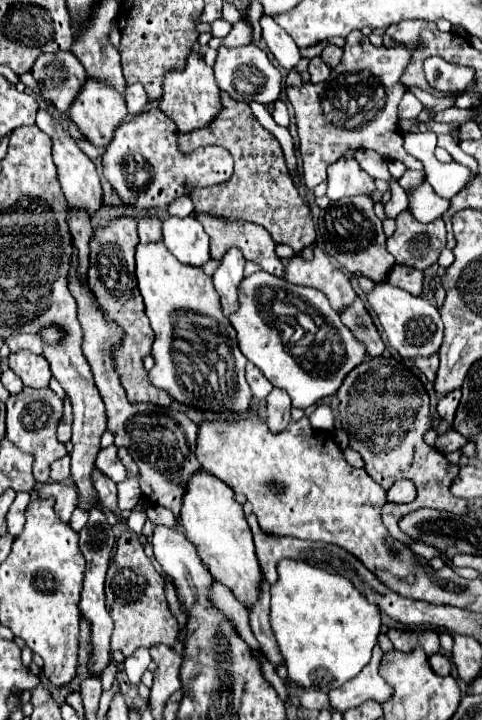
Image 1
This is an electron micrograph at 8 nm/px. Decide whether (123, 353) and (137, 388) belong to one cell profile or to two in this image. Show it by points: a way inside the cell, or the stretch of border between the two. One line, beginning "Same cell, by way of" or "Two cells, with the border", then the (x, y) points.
Same cell, by way of (128, 371)

